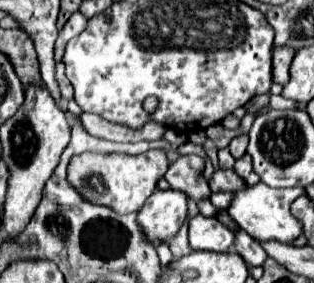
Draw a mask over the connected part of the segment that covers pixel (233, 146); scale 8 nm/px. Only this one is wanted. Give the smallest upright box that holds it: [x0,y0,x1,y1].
[229,135,249,159]

